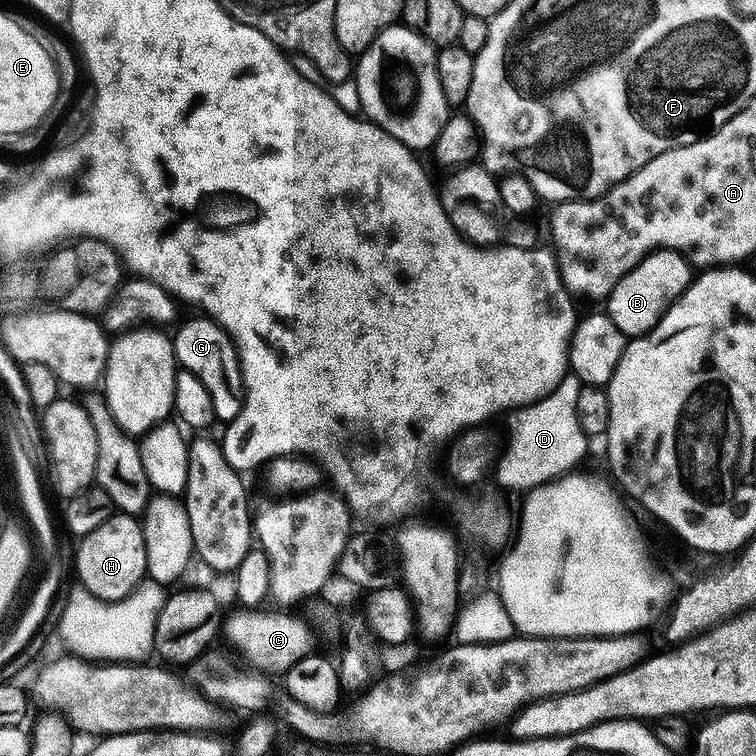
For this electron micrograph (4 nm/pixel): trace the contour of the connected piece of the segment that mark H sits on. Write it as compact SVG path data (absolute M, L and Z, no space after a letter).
M114 514L106 522L102 522L102 526L98 526L94 530L90 530L90 534L79 537L77 544L80 544L76 548L76 572L80 575L79 583L86 586L88 592L94 594L98 598L102 598L103 600L121 600L122 598L126 598L133 590L139 588L142 581L145 579L148 571L148 563L146 562L146 538L144 537L144 530L141 521L137 519L135 515Z

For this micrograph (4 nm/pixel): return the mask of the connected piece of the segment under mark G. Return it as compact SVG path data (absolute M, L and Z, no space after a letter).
M211 318L188 320L176 336L171 337L172 349L176 351L176 363L185 372L194 374L214 402L216 420L227 422L240 413L242 403L242 377L240 375L240 358L236 355L236 346L227 332Z

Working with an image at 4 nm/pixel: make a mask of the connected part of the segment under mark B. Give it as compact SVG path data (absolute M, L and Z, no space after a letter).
M658 248L646 258L642 258L642 262L638 262L638 266L627 272L618 282L618 286L614 286L612 293L606 297L606 315L612 319L614 326L618 326L618 330L622 330L624 337L645 336L668 313L670 306L688 289L693 279L694 268L685 253L670 248Z

